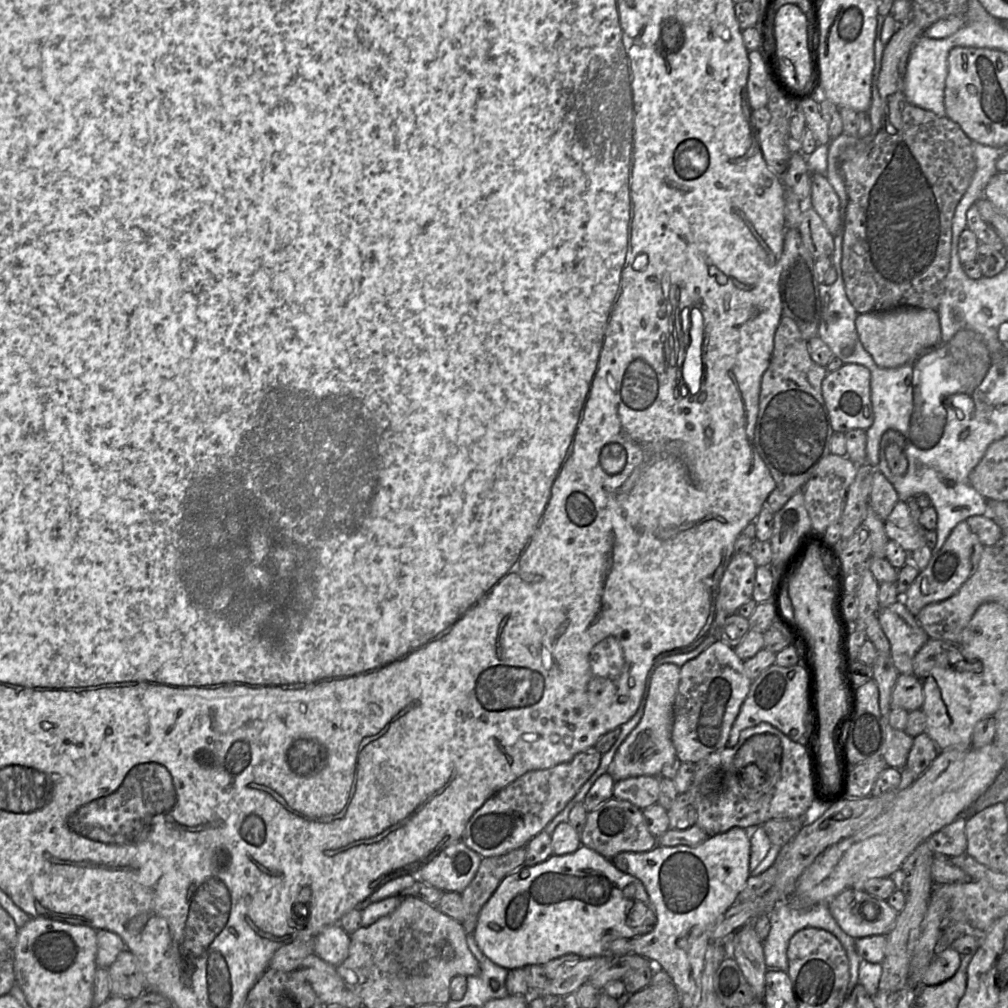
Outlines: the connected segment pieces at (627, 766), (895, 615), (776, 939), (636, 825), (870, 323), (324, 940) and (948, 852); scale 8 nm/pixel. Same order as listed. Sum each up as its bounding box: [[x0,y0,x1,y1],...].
[[610,664,681,781],[877,600,930,675],[762,901,862,997],[581,798,658,859],[855,307,941,369],[313,924,350,967],[927,815,968,857]]

